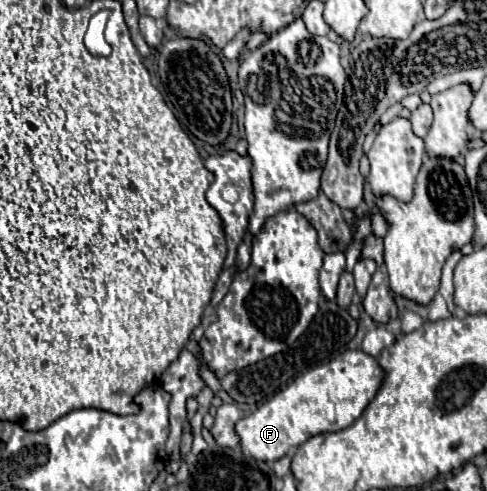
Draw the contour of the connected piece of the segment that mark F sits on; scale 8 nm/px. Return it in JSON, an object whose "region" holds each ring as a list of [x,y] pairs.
{"region":[[[348,349],[348,351],[340,353],[330,363],[314,367],[314,369],[298,375],[284,391],[276,393],[270,401],[266,401],[262,407],[258,407],[250,417],[240,419],[236,423],[236,431],[238,431],[240,443],[242,443],[242,451],[254,459],[272,463],[272,461],[284,457],[290,447],[298,447],[318,433],[334,433],[334,431],[346,429],[362,415],[366,405],[374,399],[376,391],[382,385],[382,379],[384,379],[384,371],[378,365],[376,357],[372,357],[360,349]]]}

